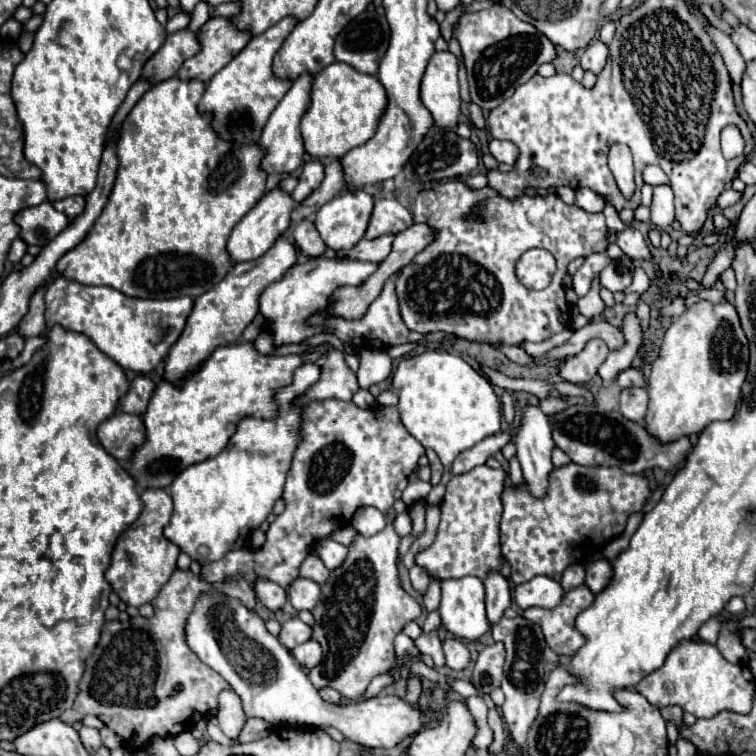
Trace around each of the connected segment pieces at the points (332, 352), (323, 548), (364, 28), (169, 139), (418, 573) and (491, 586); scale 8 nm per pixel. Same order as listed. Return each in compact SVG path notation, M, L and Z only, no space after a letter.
M339 348L325 350L319 360L321 368L319 380L301 396L293 400L295 406L305 406L311 400L327 400L327 398L339 398L339 400L351 400L351 396L359 390L355 372L347 366L345 354Z
M319 542L317 544L317 556L323 560L323 564L329 570L333 570L333 568L339 568L345 562L347 548L339 542Z
M363 12L335 38L335 58L363 74L377 74L389 44L389 24L375 12Z
M173 76L173 80L163 80L161 84L155 84L149 92L145 92L139 102L135 104L135 108L129 112L129 116L125 118L123 126L121 126L121 140L117 146L117 154L119 154L119 172L117 172L117 180L113 186L113 192L109 196L107 206L103 208L103 214L99 216L99 220L95 222L95 226L91 228L91 232L85 236L83 242L79 242L73 250L69 250L65 256L59 258L57 262L57 272L63 274L69 280L77 280L81 284L93 284L93 286L111 286L127 296L135 296L135 298L175 298L175 296L201 296L205 294L209 288L213 288L213 284L219 284L229 268L233 268L233 262L229 258L227 252L227 240L229 234L233 230L233 226L261 200L261 196L265 194L265 182L267 176L265 172L261 172L261 156L265 156L265 148L261 148L261 144L233 144L231 140L221 140L221 136L217 136L217 132L213 132L211 128L211 114L203 114L197 109L197 104L201 99L206 84L197 80L181 80L179 76Z
M413 566L413 568L409 570L409 576L411 576L413 588L415 588L419 594L423 594L423 592L427 590L427 584L431 582L431 578L427 576L427 572L425 572L423 568L419 568L419 566Z
M491 572L485 578L485 606L487 606L487 620L491 626L497 624L497 620L501 620L505 608L511 606L511 586L507 582L507 578L503 578L499 572Z

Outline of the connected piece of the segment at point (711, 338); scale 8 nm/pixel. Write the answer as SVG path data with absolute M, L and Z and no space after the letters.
M701 300L691 308L687 308L683 316L677 318L665 332L659 356L653 362L653 390L651 390L651 376L647 388L649 390L649 412L645 416L647 432L661 442L673 442L681 436L699 434L709 422L731 420L737 410L741 386L747 376L747 364L749 364L747 338L741 330L737 310L729 300L717 304Z

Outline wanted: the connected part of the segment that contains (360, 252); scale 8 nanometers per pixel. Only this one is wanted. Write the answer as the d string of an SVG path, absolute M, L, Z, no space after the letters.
M395 234L389 236L379 236L375 240L359 240L359 244L355 248L351 248L349 252L339 252L343 256L349 256L351 260L369 260L369 262L381 262L385 260L385 256L389 256L391 252L391 244L393 244Z

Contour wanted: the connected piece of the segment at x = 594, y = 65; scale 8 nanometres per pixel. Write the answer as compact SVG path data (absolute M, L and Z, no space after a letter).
M593 40L593 42L585 48L585 52L581 54L579 64L583 66L583 70L591 70L591 72L599 74L599 72L603 70L605 62L607 62L607 56L609 56L607 44L601 42L601 40Z

